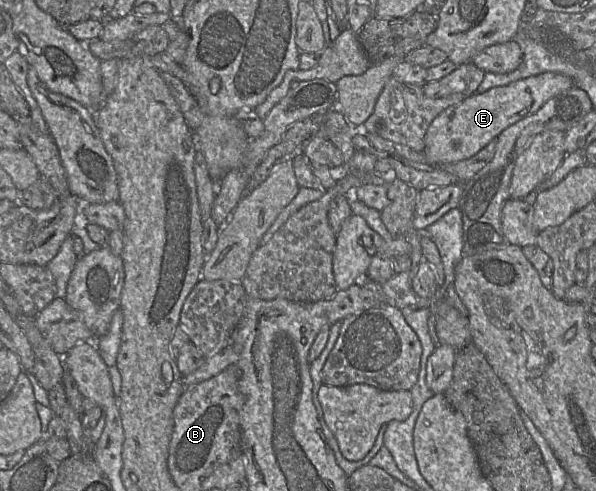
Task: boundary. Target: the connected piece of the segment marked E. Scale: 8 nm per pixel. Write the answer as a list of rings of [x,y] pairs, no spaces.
[[[544,72],[481,94],[467,95],[460,103],[445,109],[430,124],[424,138],[426,163],[439,167],[474,156],[507,127],[536,113],[549,99],[574,86],[573,80],[564,74]]]

